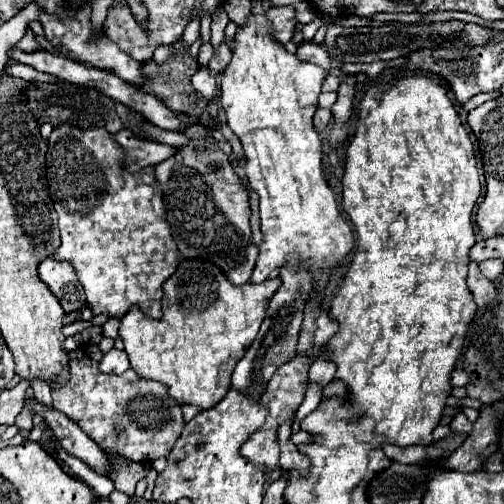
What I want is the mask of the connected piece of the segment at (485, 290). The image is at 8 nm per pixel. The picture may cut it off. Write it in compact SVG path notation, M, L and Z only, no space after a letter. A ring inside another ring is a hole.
M475 261L469 263L467 285L469 285L469 289L471 289L473 297L475 297L475 303L477 303L479 307L483 307L483 305L491 305L491 303L495 301L495 297L497 297L497 289L495 289L495 285L493 285L487 277L481 275L481 271L479 271L479 263L475 263Z

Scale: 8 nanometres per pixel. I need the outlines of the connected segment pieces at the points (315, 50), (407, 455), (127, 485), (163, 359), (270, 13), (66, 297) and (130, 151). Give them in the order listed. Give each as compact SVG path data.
M305 41L297 47L297 57L301 61L309 61L309 63L317 63L319 67L323 67L325 73L331 71L331 57L327 55L325 47L315 43L315 41Z
M391 443L383 445L383 453L391 459L391 461L401 461L401 463L419 463L427 457L427 449L419 447L419 445L411 445L411 447L397 447Z
M113 459L111 463L115 465L115 469L111 473L115 489L119 489L127 495L133 495L137 481L145 477L145 465L127 463L127 459Z
M181 259L175 273L163 283L163 317L151 319L133 305L121 319L119 337L125 343L125 353L129 355L131 367L139 377L155 379L167 385L169 395L177 403L193 403L201 409L213 407L229 391L231 371L253 343L267 311L267 303L279 287L279 277L265 279L263 283L233 285L217 265L205 263L201 259Z
M291 7L267 9L267 19L271 21L271 27L273 27L273 39L281 45L289 43L293 37L293 27L297 25L295 11L291 11Z
M51 257L39 263L39 277L59 299L67 313L85 305L83 287L75 279L75 271L67 261L55 261Z
M121 129L113 137L125 149L125 153L127 153L125 167L131 173L135 173L143 167L149 167L149 165L157 165L157 163L161 163L177 153L175 147L163 145L163 143L157 143L151 139L139 139L129 129Z

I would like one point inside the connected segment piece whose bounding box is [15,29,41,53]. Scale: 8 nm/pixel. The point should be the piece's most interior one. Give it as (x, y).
(28, 44)

